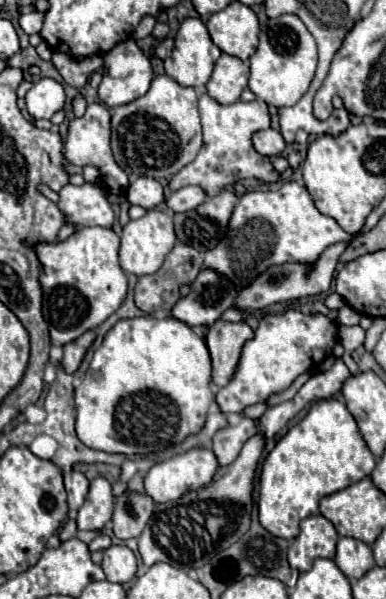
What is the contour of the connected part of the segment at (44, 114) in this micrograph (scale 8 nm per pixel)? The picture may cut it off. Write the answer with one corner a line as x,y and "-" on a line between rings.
40,78
26,94
26,110
34,120
38,118
50,120
54,112
62,110
64,102
66,102
64,88
60,82
52,78

